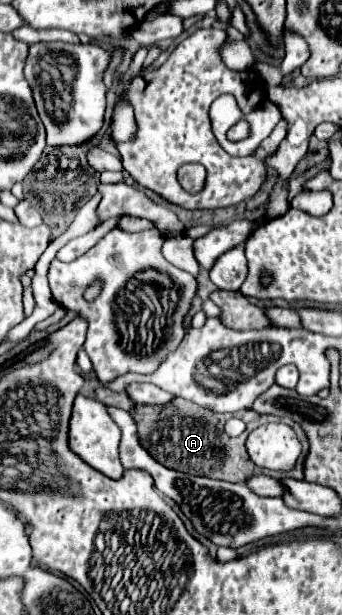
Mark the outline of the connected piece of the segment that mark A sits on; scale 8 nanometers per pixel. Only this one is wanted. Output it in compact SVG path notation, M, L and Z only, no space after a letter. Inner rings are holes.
M174 399L174 403L168 405L136 405L130 415L136 419L138 423L138 433L140 433L140 443L142 447L162 465L182 471L182 473L190 473L190 475L204 475L210 479L222 479L222 481L230 481L230 483L244 483L248 477L266 473L272 475L276 479L286 479L286 477L294 477L294 479L304 479L304 471L302 471L302 459L298 461L296 469L292 471L264 471L262 467L254 465L252 459L246 455L246 437L250 435L250 431L254 427L260 427L264 423L270 421L280 421L286 423L290 427L296 429L296 433L300 435L302 443L306 445L306 437L302 427L286 417L270 417L270 415L260 415L256 411L240 411L236 413L236 417L240 417L242 421L246 421L246 431L232 439L224 433L224 423L234 417L230 413L214 413L208 411L204 407L194 405L192 401L186 399Z

